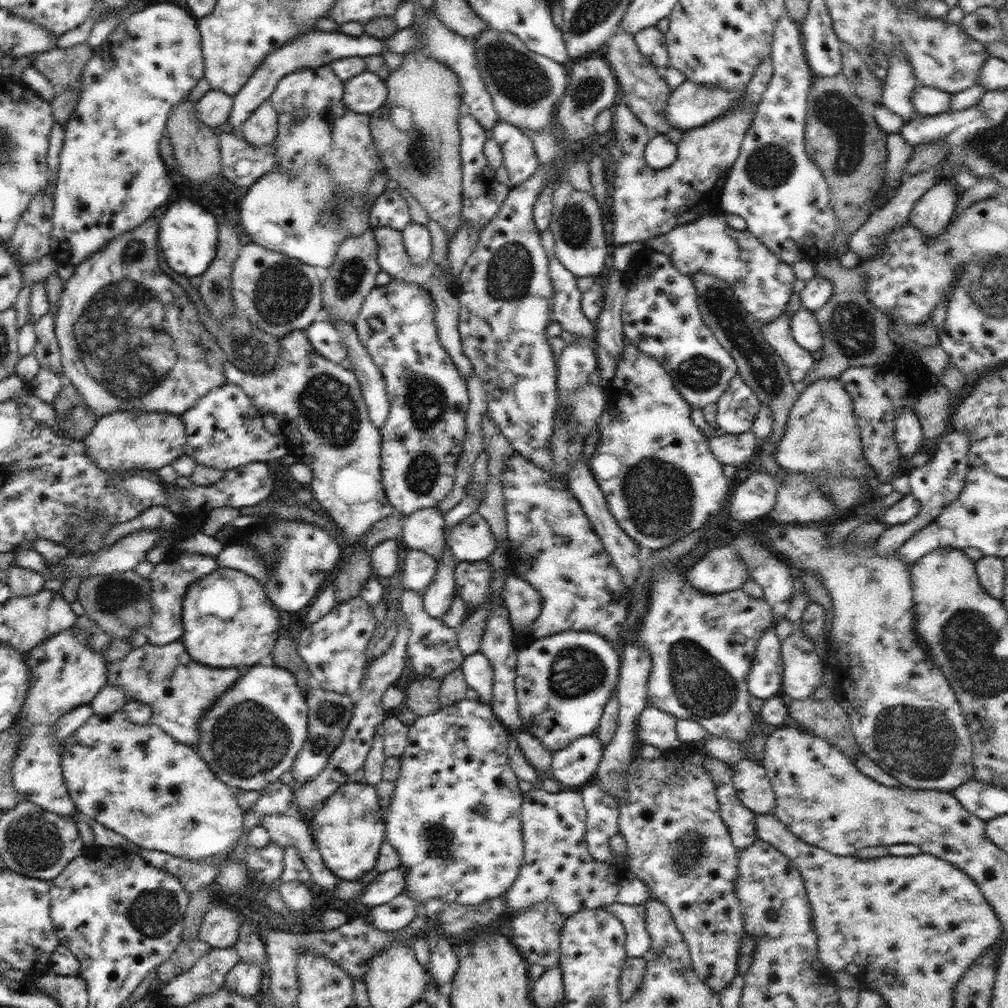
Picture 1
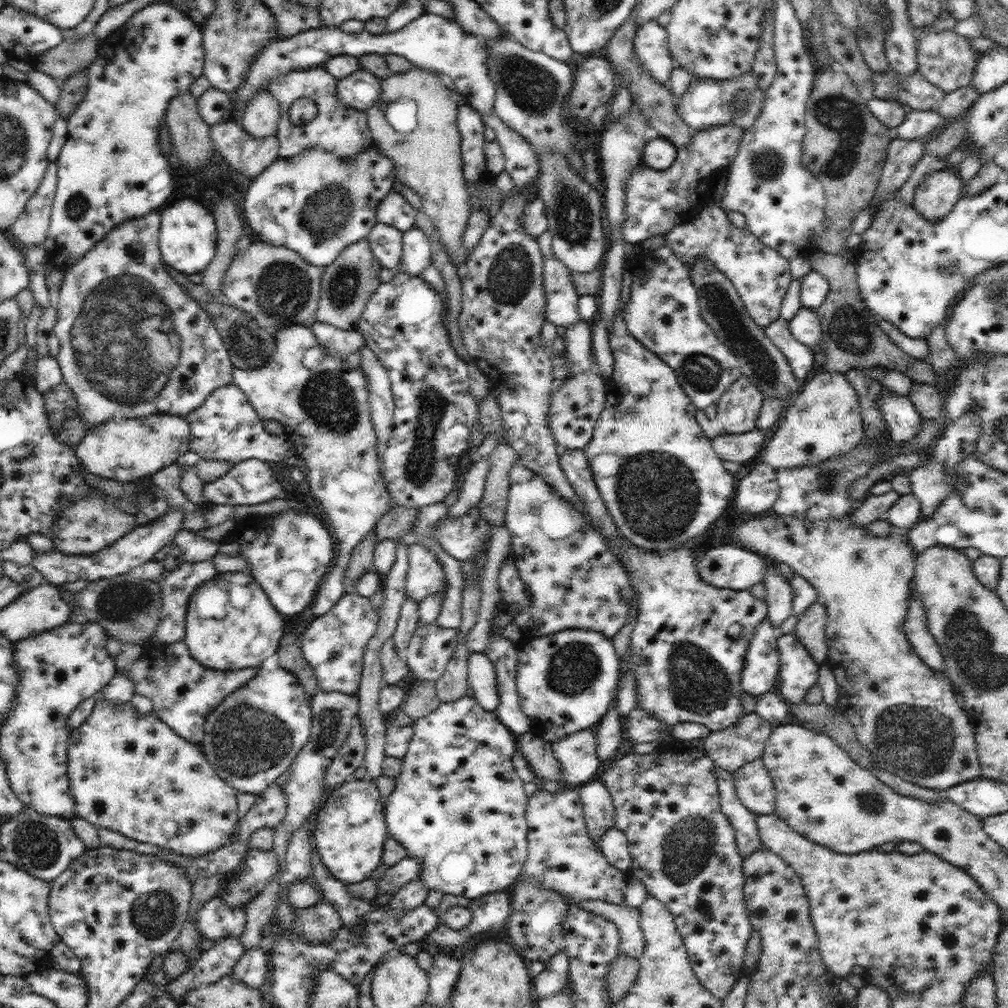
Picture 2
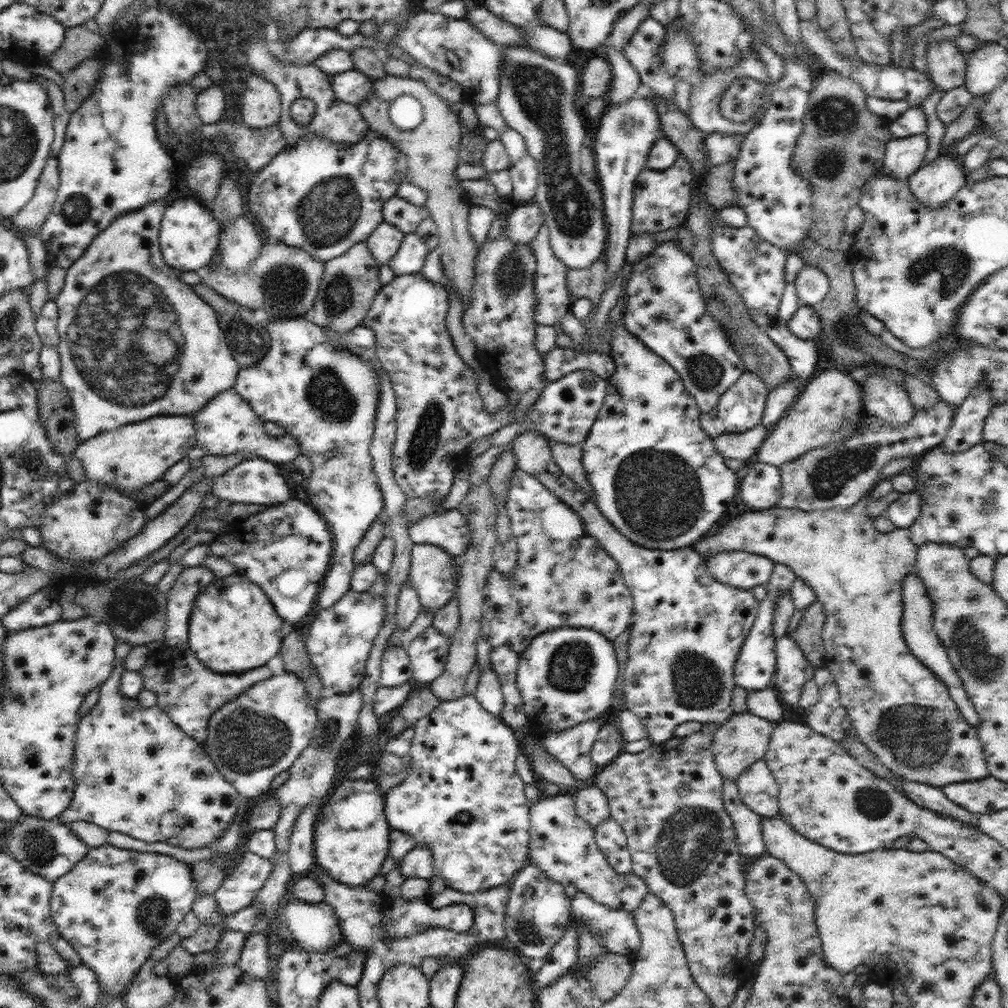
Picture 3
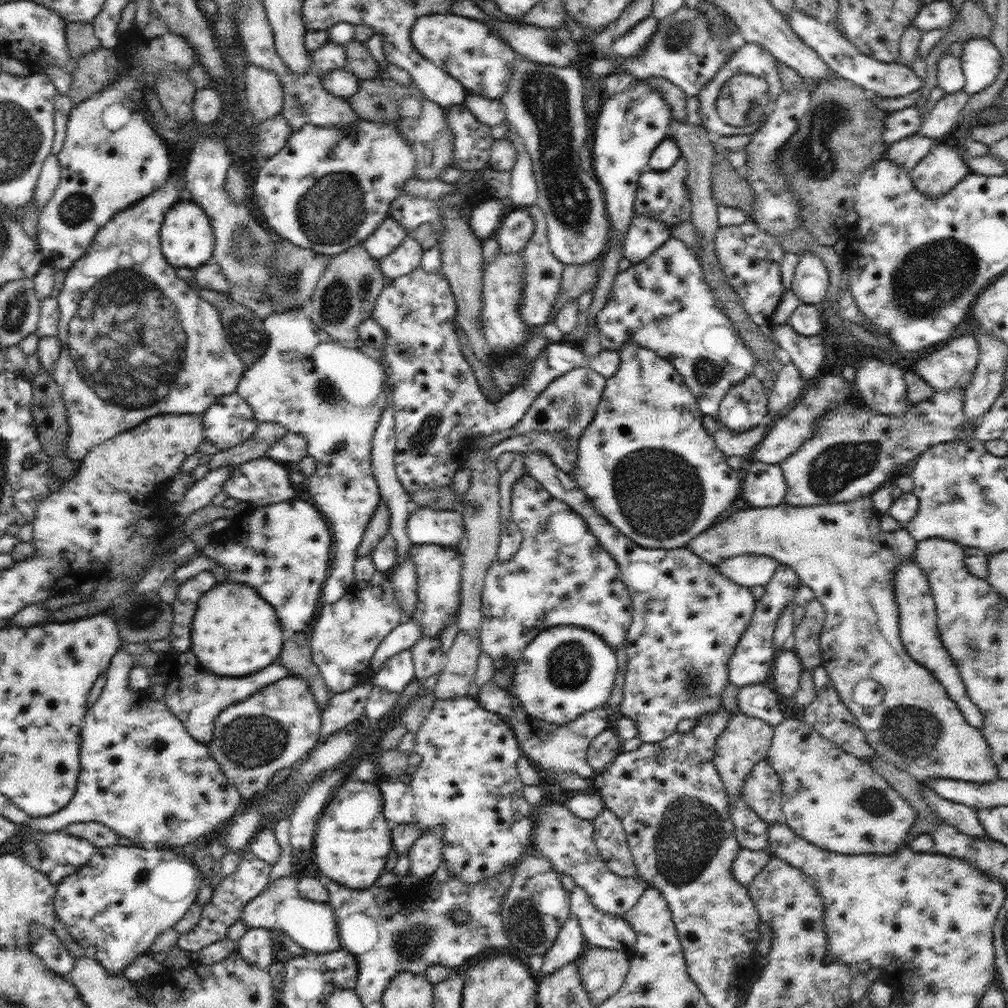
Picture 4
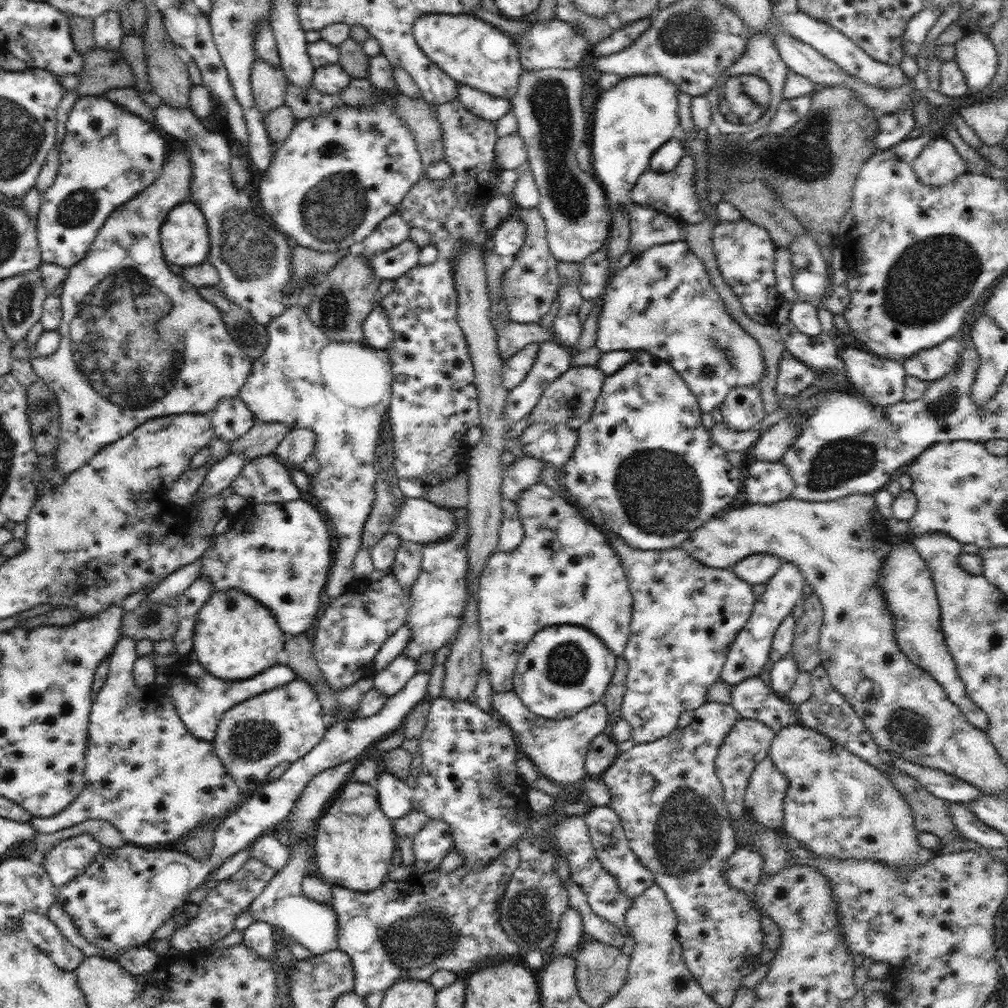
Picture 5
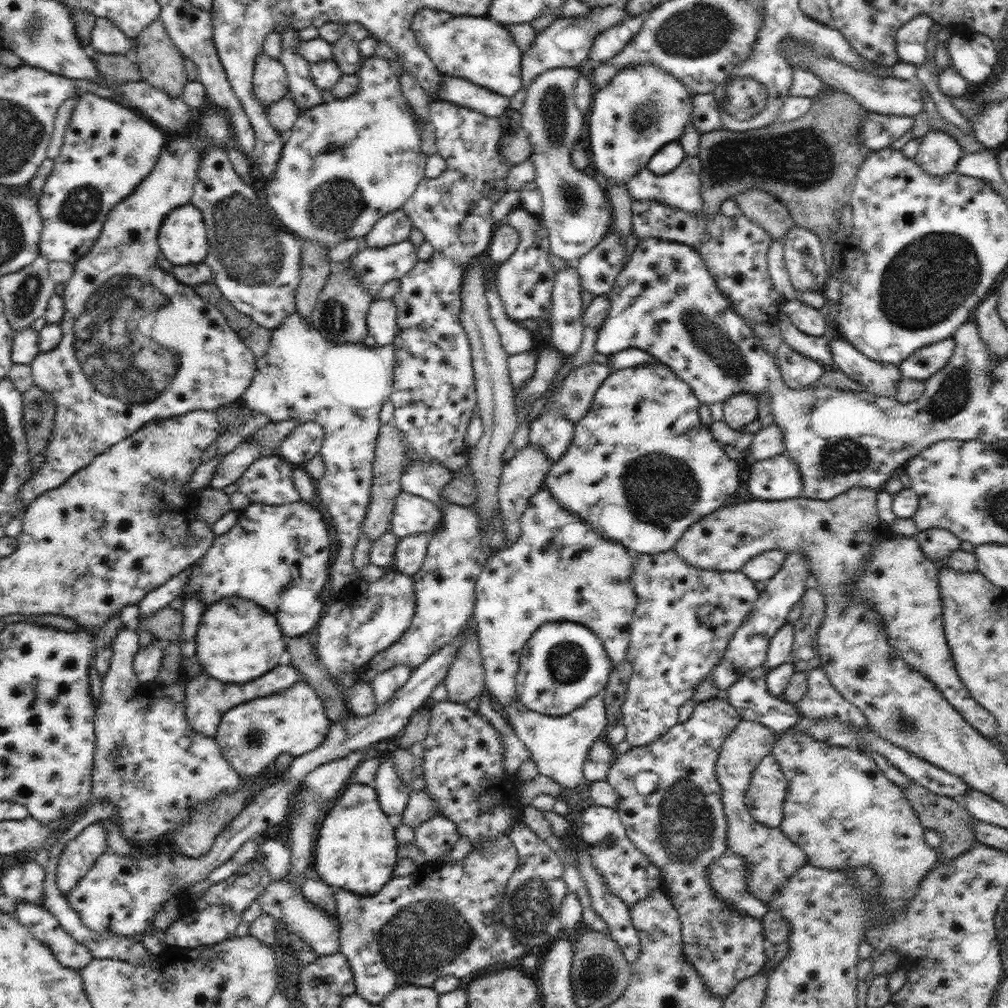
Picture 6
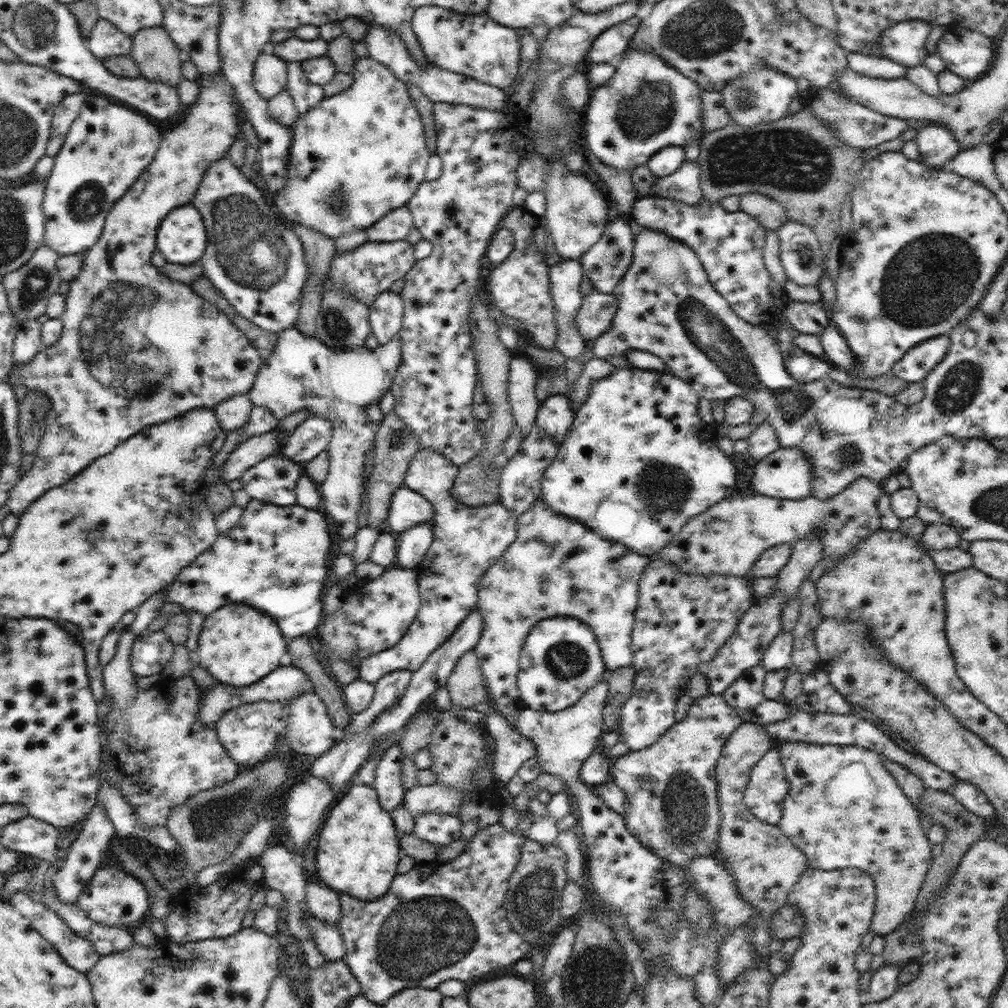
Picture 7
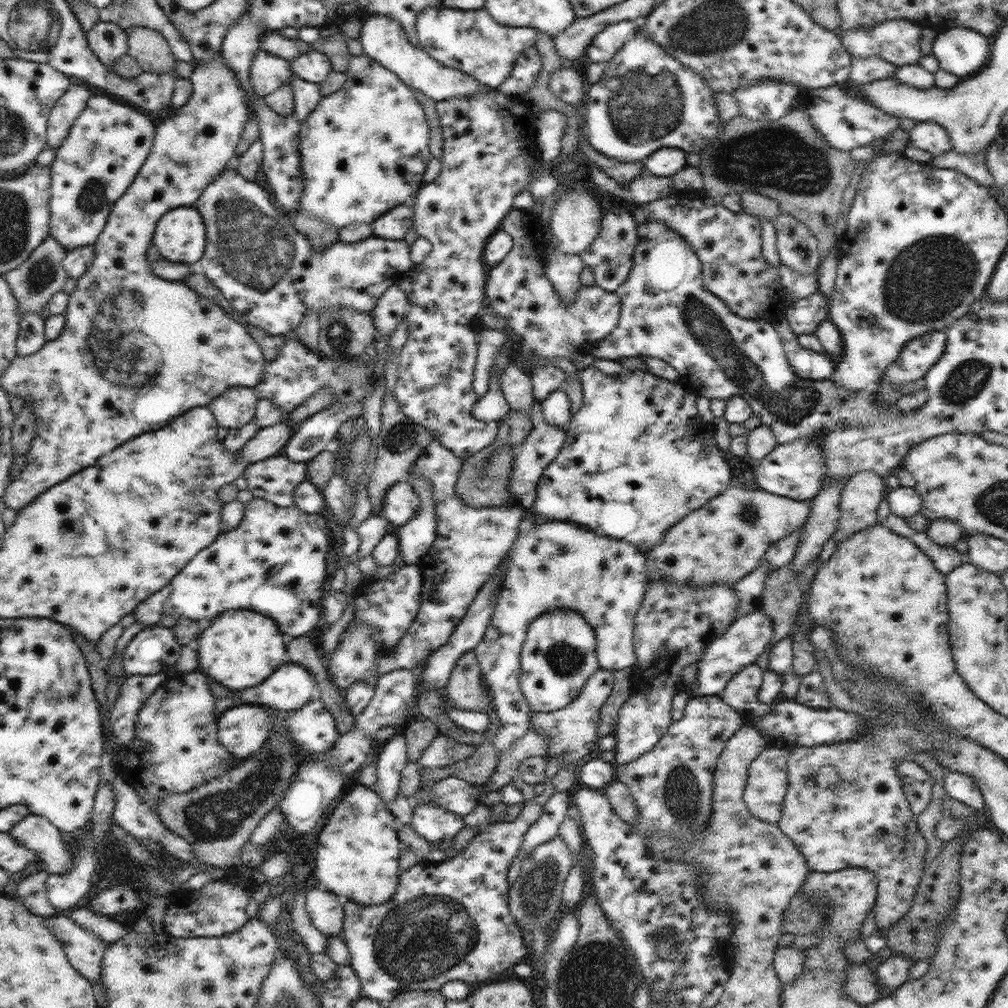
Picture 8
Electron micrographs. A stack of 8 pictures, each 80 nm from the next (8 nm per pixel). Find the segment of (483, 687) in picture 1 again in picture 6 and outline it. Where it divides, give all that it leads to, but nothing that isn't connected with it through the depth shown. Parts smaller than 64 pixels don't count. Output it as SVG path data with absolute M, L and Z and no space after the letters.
M603 692L595 694L582 706L564 716L548 716L534 712L524 706L520 699L508 703L502 709L503 715L512 725L514 732L530 751L530 757L536 763L540 776L554 779L563 788L576 788L585 786L583 766L588 751L591 744L602 736L604 728L608 726L603 696Z

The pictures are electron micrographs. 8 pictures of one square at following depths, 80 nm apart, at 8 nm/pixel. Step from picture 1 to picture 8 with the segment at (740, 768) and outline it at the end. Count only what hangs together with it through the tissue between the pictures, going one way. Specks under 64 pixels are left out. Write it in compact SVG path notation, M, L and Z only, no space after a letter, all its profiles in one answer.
M769 746L755 758L750 765L747 783L743 792L744 802L749 811L760 820L774 824L779 822L783 802L789 787L787 762L791 750Z

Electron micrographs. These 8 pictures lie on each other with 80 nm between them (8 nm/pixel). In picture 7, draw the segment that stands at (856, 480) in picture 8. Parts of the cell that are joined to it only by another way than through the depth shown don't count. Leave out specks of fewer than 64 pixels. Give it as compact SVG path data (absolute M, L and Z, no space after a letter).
M861 477L840 494L826 500L812 495L802 500L790 500L758 493L744 497L731 494L691 518L656 556L673 562L688 574L747 577L754 562L766 550L779 545L794 545L821 525L823 557L826 568L832 568L866 541L869 534L881 529L877 508L883 492L883 483Z

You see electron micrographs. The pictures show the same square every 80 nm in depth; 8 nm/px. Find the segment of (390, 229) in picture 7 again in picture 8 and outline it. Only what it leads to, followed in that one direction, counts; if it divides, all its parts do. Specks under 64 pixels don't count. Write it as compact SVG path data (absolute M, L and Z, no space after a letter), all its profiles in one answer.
M410 203L394 207L371 223L374 237L394 240L404 239L413 228L413 211Z

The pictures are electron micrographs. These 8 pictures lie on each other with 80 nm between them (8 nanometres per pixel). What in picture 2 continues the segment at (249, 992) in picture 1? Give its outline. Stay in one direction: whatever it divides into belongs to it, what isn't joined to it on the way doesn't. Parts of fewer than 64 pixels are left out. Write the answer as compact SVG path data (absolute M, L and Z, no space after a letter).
M260 946L244 952L231 972L240 982L250 988L260 988L270 971L270 956Z

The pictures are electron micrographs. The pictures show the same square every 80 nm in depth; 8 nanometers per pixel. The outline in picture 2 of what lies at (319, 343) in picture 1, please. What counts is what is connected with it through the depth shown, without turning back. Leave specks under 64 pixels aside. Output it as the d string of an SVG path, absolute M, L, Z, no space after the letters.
M312 320L309 324L315 339L332 356L346 358L352 352L356 352L360 347L365 346L365 338L357 329L342 330L331 324L316 320Z

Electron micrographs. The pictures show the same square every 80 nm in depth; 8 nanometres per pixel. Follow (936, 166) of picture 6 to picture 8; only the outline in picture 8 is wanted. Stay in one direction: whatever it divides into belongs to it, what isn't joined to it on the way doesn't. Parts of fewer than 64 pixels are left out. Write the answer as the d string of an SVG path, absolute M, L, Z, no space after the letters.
M930 120L917 121L915 127L909 130L909 142L926 150L933 157L953 149L948 131Z

